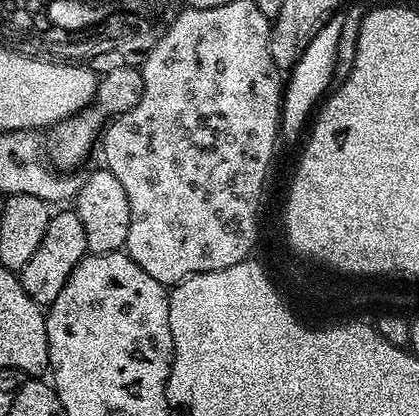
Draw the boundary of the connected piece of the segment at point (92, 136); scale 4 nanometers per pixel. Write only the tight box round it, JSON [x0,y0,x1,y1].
[48,65,144,171]

